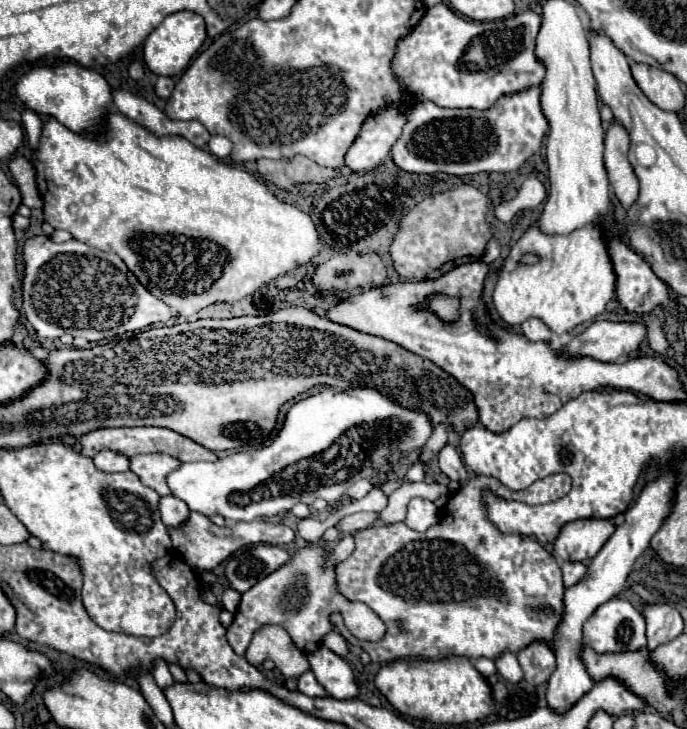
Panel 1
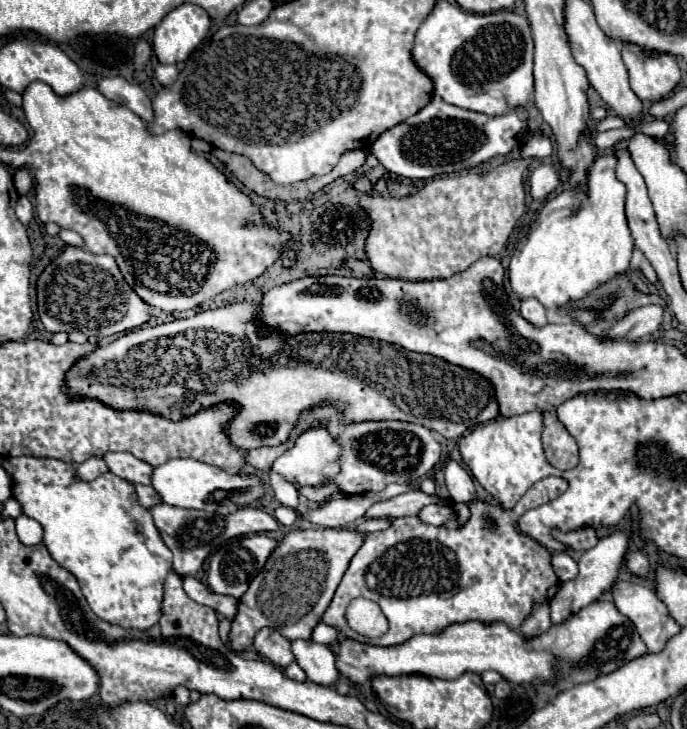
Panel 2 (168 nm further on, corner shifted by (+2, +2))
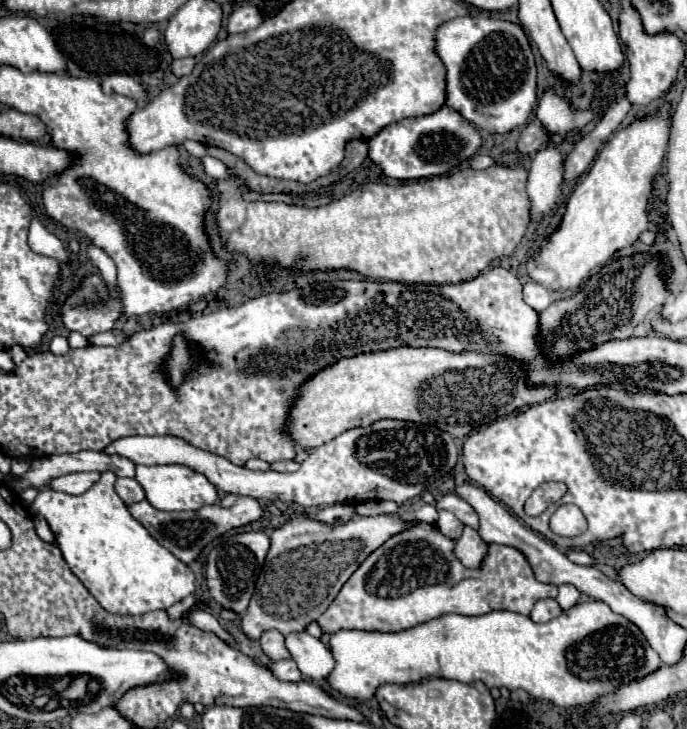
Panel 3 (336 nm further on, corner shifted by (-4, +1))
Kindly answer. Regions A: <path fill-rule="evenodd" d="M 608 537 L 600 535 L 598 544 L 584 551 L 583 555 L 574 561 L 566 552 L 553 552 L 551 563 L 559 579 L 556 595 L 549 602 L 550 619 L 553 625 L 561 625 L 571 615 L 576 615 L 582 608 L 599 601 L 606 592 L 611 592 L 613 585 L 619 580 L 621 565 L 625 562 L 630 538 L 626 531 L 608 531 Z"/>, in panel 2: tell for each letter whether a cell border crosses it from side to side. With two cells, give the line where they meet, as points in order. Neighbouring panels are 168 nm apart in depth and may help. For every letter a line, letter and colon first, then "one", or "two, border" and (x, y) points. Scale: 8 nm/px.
A: two, border (578, 562), (576, 576), (560, 583)

